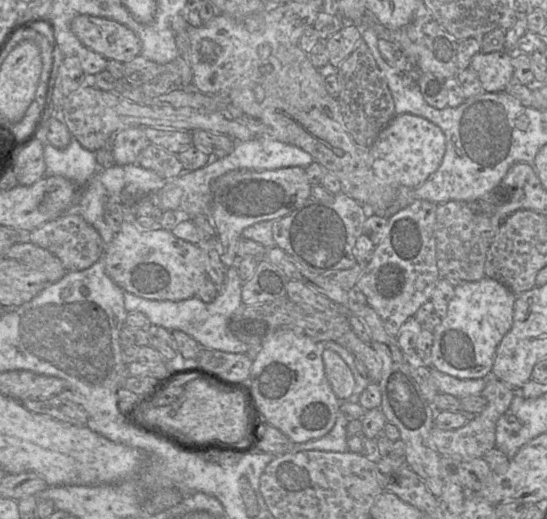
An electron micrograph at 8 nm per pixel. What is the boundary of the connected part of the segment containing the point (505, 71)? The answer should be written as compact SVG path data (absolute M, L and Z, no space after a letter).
M505 50L491 53L479 52L471 60L470 68L474 70L485 92L504 92L514 78L512 55Z

